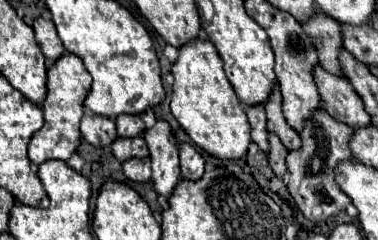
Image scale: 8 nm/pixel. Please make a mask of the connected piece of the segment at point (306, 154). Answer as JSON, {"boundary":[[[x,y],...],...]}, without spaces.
{"boundary":[[[320,109],[318,113],[312,115],[312,119],[306,121],[304,131],[300,133],[302,147],[298,151],[288,153],[286,159],[288,173],[284,177],[284,183],[302,215],[308,217],[310,221],[324,221],[332,215],[338,215],[350,203],[350,197],[338,187],[334,179],[338,163],[354,159],[354,155],[350,153],[350,133],[354,133],[354,129],[332,119],[326,113],[326,109]]]}

